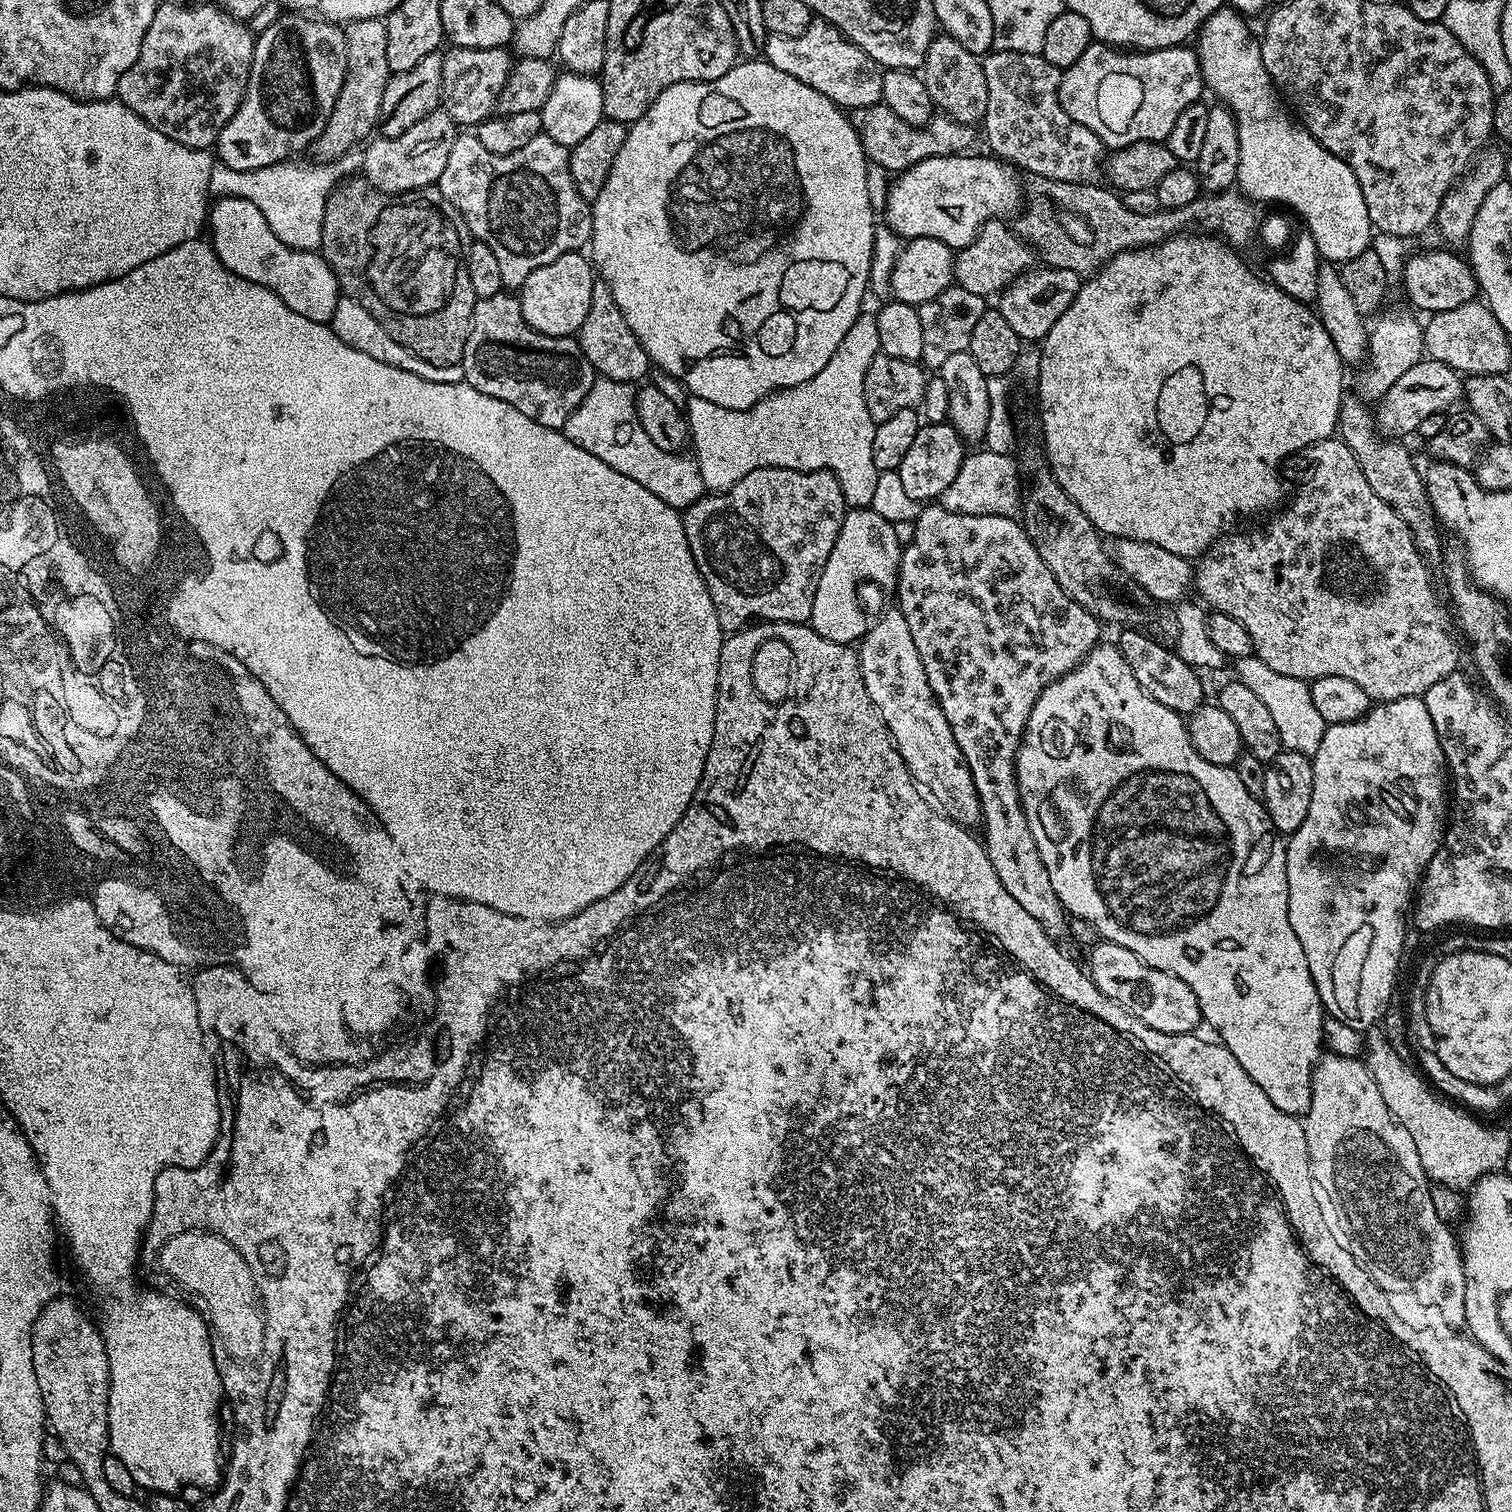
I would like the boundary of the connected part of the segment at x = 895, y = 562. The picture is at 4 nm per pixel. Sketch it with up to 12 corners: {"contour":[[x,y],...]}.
{"contour":[[845,511],[810,626],[852,646],[868,631],[856,587],[895,589],[893,521]]}

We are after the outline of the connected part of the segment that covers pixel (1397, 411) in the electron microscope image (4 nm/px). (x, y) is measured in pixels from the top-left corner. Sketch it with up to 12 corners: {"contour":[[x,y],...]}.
{"contour":[[1424,358],[1386,391],[1381,433],[1405,438],[1461,403],[1461,373]]}

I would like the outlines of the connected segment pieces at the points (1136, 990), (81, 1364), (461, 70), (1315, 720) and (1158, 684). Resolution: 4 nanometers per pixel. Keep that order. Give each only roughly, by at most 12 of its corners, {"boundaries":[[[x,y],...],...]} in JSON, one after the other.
{"boundaries":[[[1109,940],[1091,945],[1098,991],[1150,1030],[1186,1036],[1200,1003],[1182,978]],[[60,1294],[31,1360],[67,1461],[110,1480],[112,1356]],[[449,47],[442,108],[458,126],[496,112],[507,47]],[[1254,654],[1235,679],[1270,710],[1283,747],[1315,756],[1326,725],[1309,681]],[[1144,630],[1118,647],[1138,686],[1181,714],[1205,703],[1201,673]]]}

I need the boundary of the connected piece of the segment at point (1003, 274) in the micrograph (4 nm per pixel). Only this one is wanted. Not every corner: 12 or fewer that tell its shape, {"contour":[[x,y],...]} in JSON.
{"contour":[[1003,219],[955,253],[955,283],[995,297],[1033,267]]}

